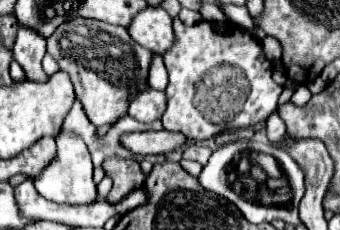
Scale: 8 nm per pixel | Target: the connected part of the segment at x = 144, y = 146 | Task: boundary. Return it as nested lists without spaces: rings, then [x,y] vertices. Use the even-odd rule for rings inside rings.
[[[130,132],[120,136],[120,146],[130,150],[132,154],[138,156],[148,156],[148,154],[168,154],[182,146],[186,138],[178,132]]]

